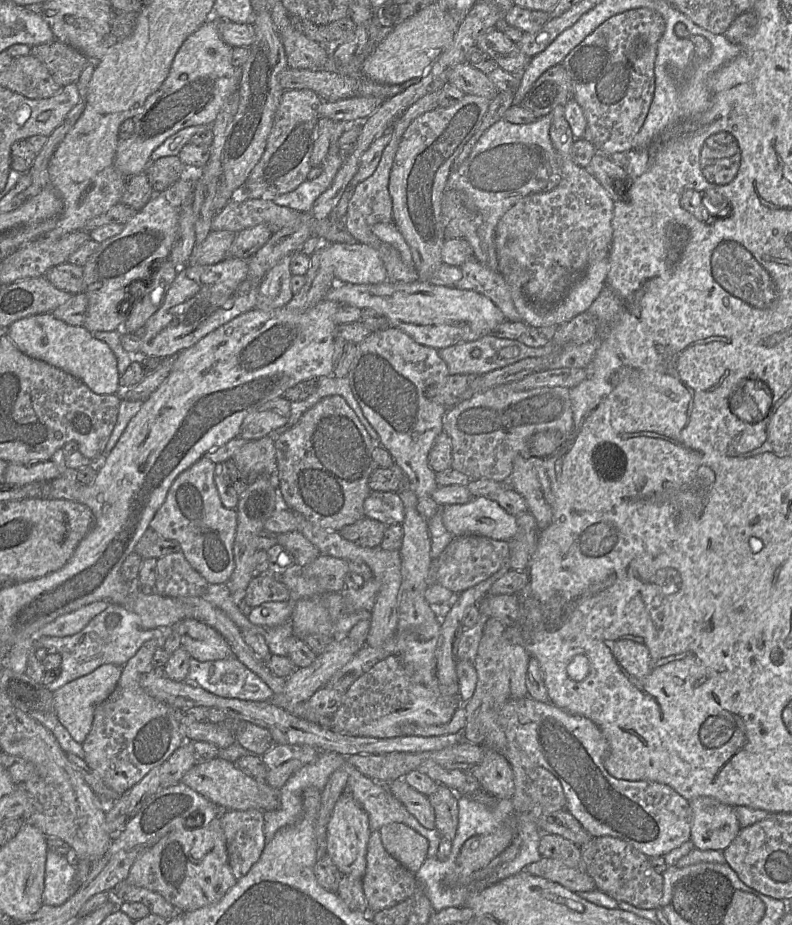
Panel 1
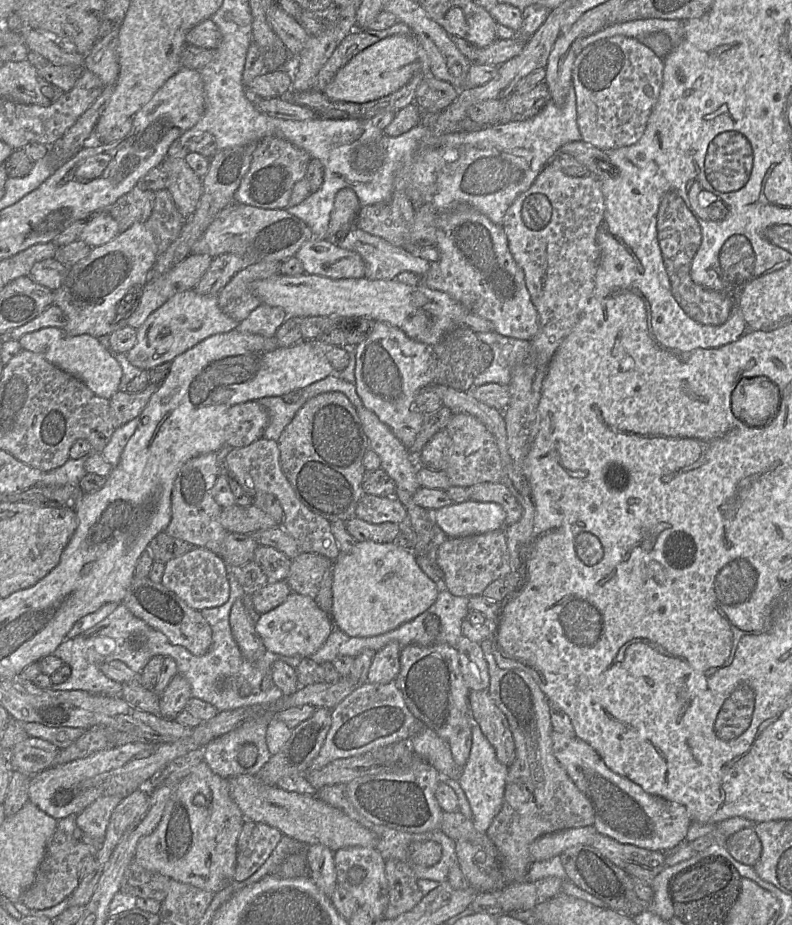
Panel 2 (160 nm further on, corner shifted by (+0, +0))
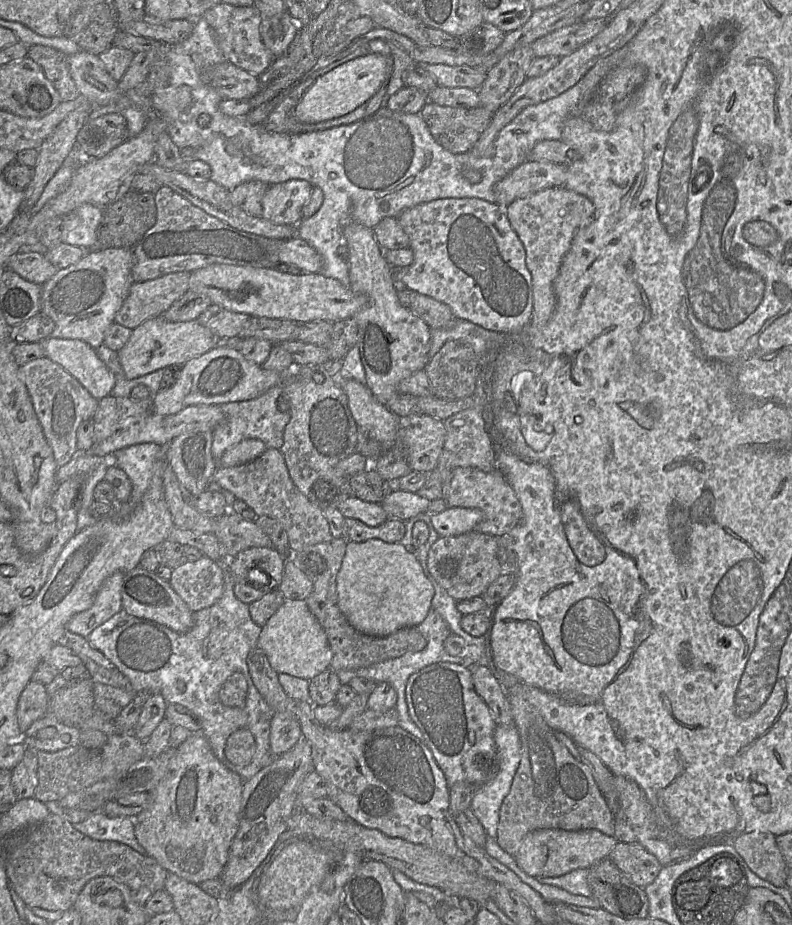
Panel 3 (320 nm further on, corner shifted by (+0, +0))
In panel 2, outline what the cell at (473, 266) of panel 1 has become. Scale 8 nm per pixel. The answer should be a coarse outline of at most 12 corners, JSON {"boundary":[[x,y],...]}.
{"boundary":[[460,205],[436,222],[421,284],[500,335],[539,330],[502,225]]}

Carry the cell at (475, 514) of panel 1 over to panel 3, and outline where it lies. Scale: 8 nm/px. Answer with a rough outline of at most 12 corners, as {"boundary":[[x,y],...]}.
{"boundary":[[447,507],[431,515],[440,537],[468,533],[478,508]]}

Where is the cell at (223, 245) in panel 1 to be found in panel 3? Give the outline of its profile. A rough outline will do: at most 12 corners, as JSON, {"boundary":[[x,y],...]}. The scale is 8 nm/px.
{"boundary":[[190,274],[134,282],[114,323],[133,330],[162,316]]}

